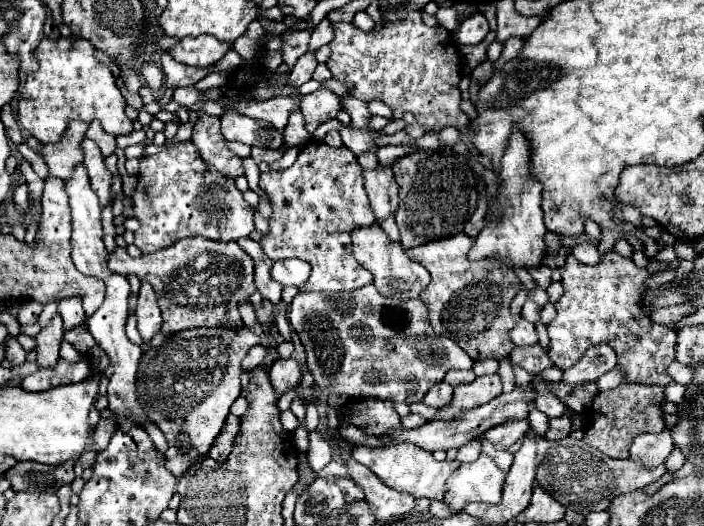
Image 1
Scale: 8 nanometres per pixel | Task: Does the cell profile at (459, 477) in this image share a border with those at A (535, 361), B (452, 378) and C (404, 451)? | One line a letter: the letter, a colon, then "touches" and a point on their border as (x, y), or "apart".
A: apart
B: apart
C: touches (446, 479)

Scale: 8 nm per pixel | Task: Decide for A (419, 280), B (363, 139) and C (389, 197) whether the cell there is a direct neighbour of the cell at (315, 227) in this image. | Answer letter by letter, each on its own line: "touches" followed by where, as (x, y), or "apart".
A: touches (353, 252)
B: touches (350, 150)
C: touches (368, 197)

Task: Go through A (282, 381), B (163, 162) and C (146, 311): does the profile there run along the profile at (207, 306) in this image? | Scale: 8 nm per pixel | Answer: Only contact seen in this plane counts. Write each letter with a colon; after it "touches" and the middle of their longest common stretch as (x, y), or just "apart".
A: apart
B: touches (177, 241)
C: touches (157, 302)

